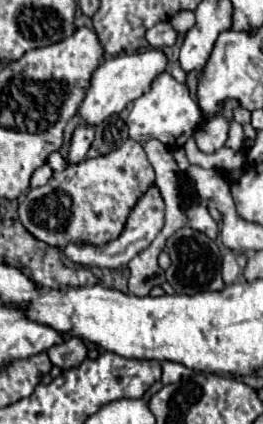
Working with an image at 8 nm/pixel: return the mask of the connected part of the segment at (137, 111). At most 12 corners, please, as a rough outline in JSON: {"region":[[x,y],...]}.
{"region":[[167,71],[133,101],[129,137],[171,149],[195,135],[199,105]]}

